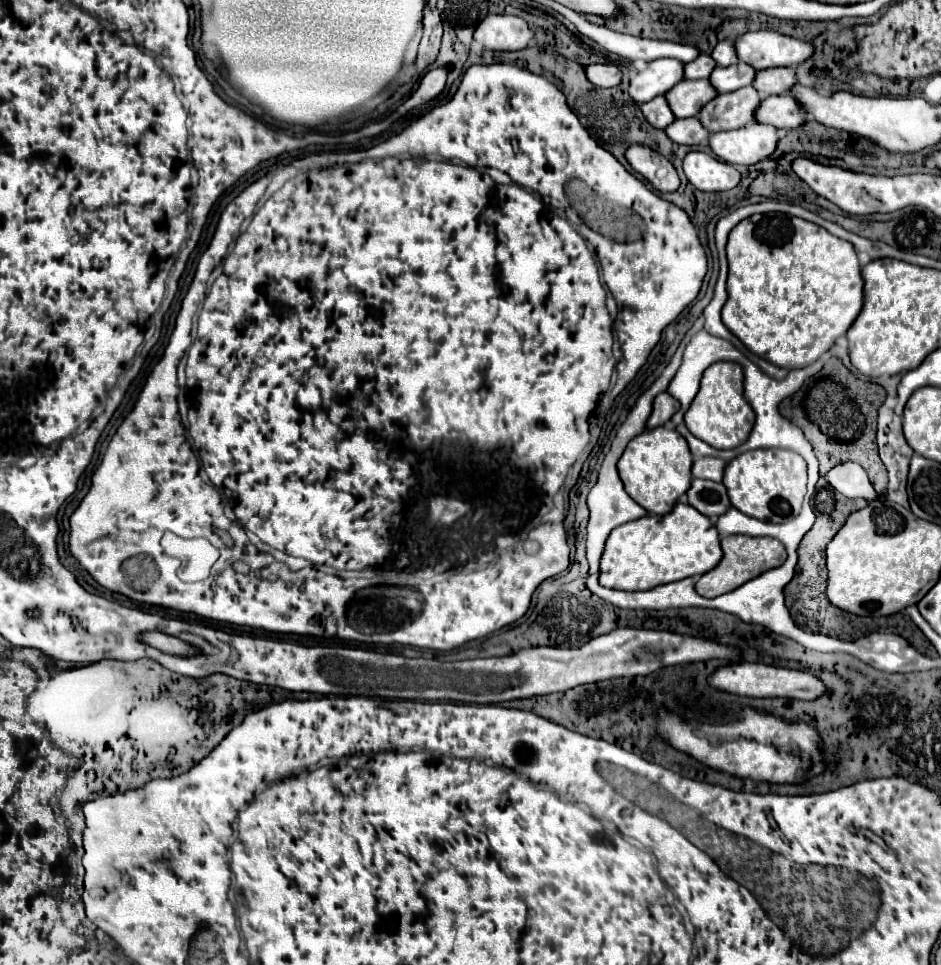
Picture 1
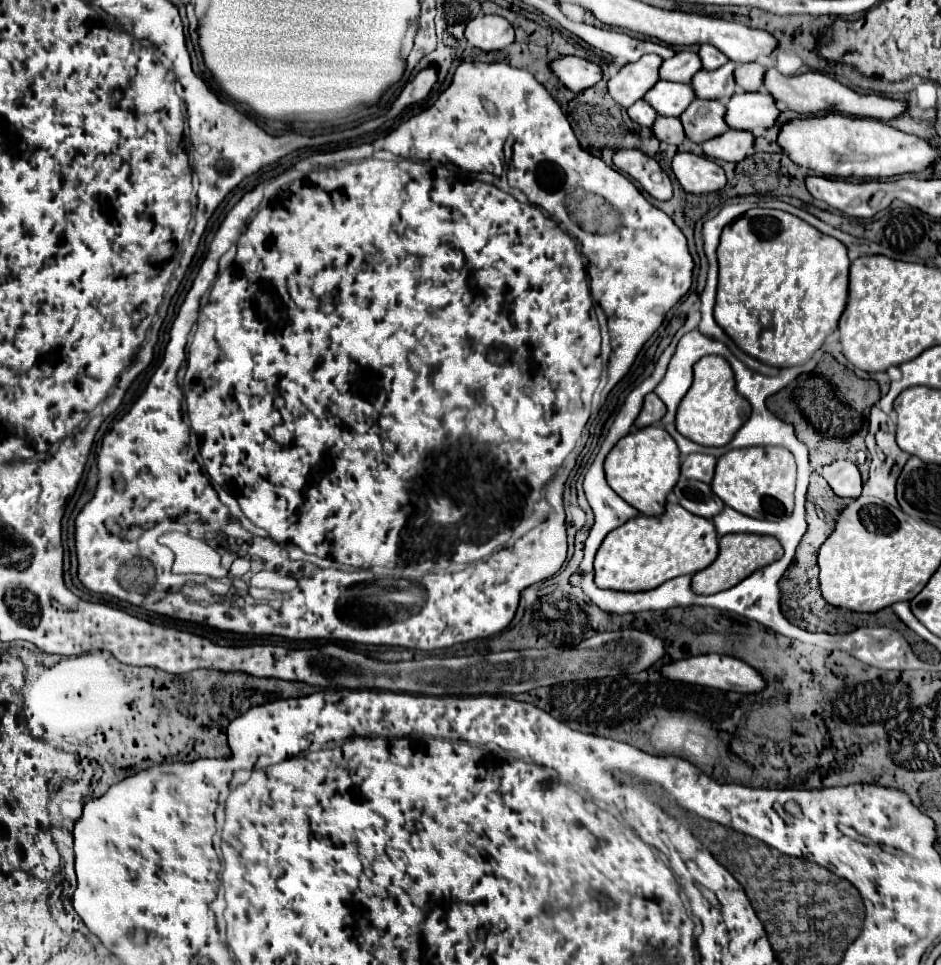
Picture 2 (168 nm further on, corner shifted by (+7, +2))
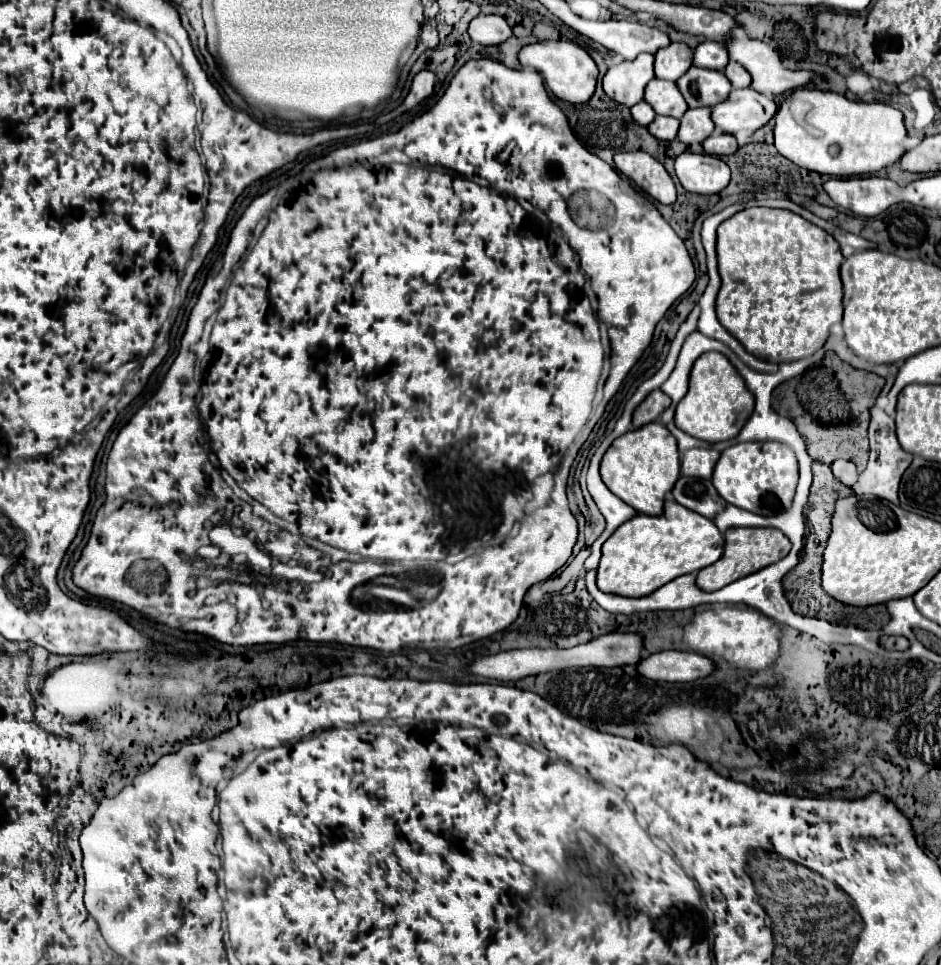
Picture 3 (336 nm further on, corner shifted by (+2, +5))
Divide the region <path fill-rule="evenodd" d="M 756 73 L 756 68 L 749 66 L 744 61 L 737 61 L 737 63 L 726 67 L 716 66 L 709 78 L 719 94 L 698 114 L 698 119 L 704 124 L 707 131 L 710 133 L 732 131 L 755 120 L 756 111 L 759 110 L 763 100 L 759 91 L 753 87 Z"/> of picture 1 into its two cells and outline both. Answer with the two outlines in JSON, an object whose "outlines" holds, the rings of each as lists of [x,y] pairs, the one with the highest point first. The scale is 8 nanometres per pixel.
{"outlines":[[[[737,61],[737,63],[726,67],[716,66],[709,78],[716,91],[722,94],[753,85],[756,80],[756,73],[755,67],[749,66],[744,61]]],[[[753,85],[731,93],[718,94],[698,114],[698,119],[710,133],[740,129],[755,120],[763,98]]]]}

